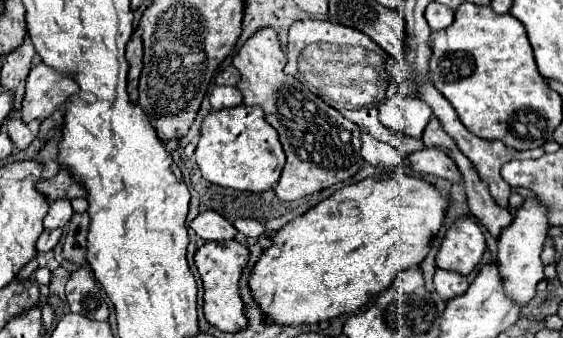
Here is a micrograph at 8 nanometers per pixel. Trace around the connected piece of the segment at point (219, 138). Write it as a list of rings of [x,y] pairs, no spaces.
[[[240,104],[210,112],[204,118],[194,160],[202,176],[212,184],[248,192],[264,192],[276,186],[286,158],[278,140],[278,132],[264,120],[260,106]]]

